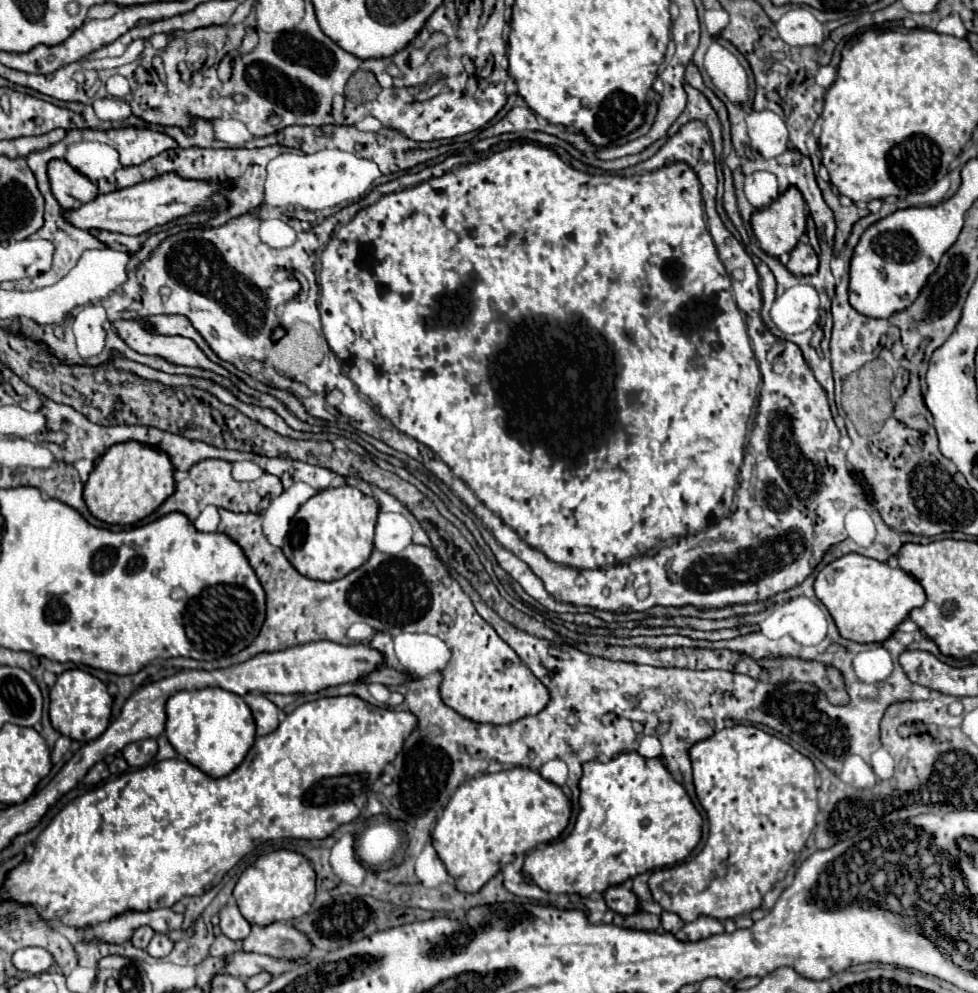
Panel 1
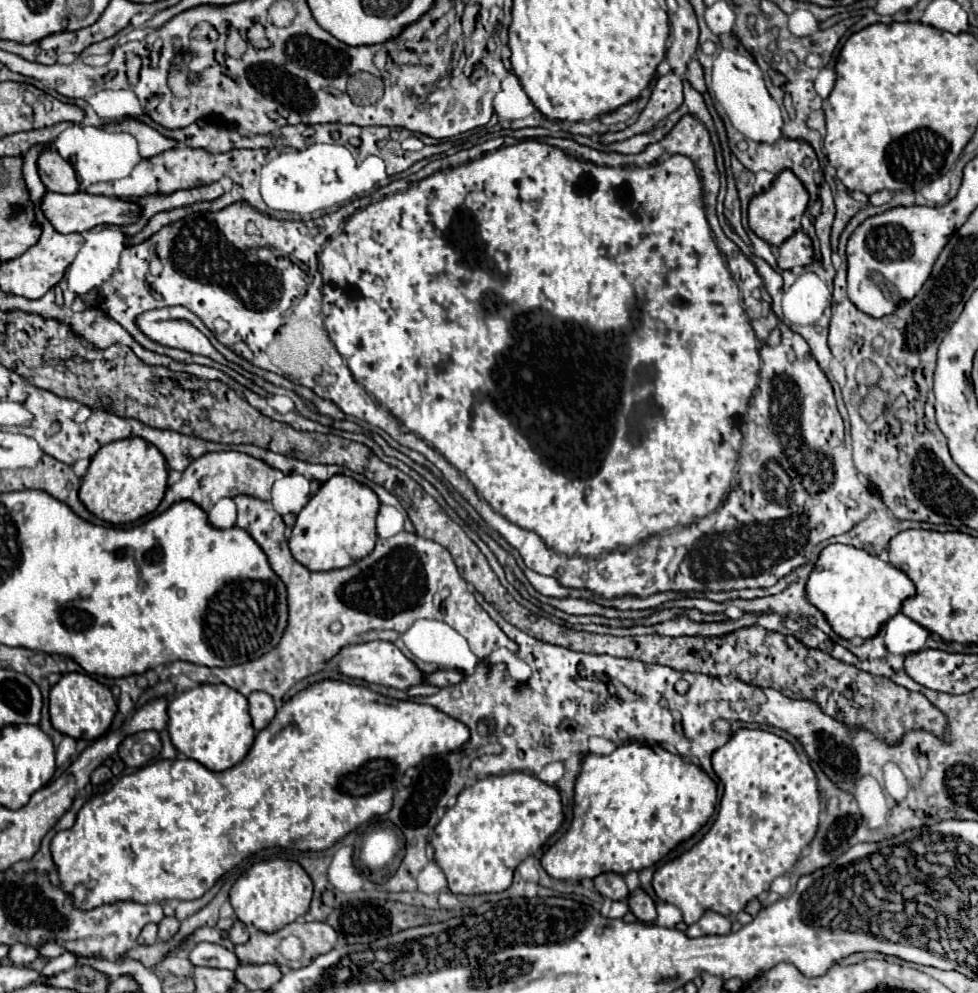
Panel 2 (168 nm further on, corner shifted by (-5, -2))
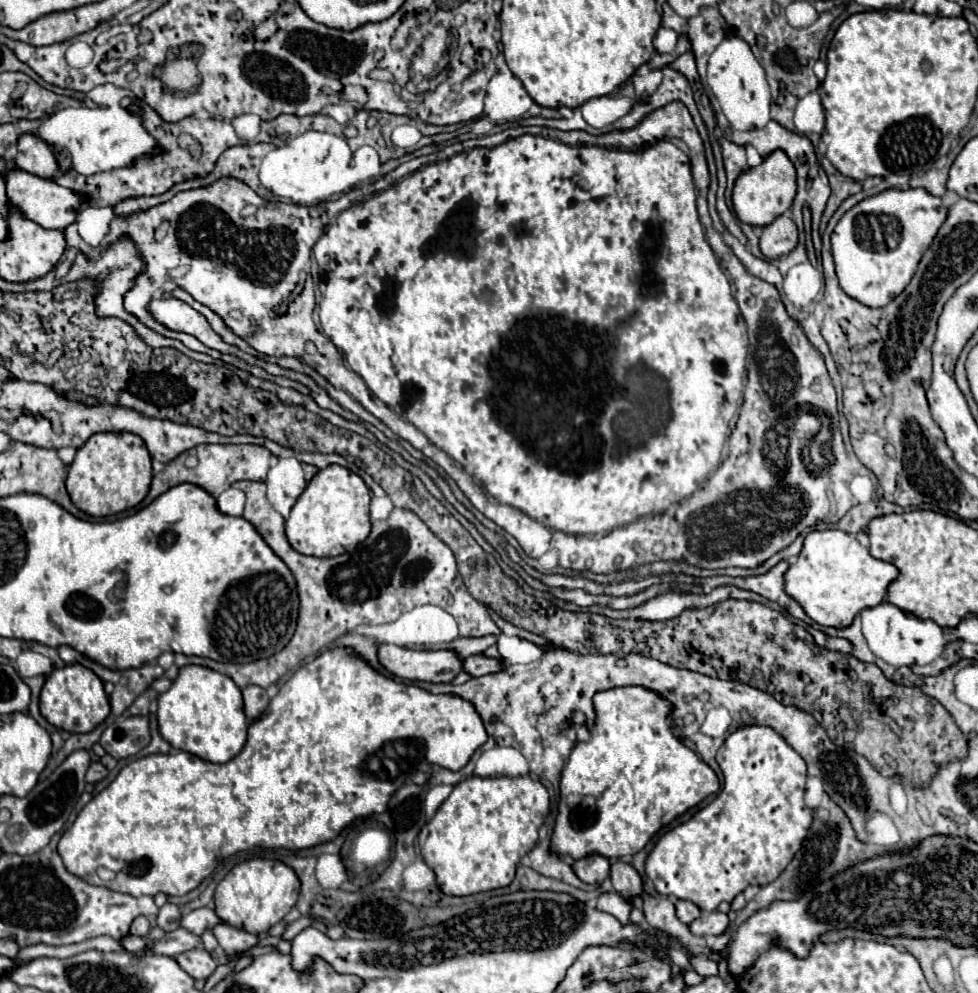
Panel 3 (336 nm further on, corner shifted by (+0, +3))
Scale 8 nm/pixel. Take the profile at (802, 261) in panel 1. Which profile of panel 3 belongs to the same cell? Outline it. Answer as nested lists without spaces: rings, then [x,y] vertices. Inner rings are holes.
[[[780,215],[780,219],[762,229],[760,249],[768,259],[788,255],[796,245],[798,245],[798,227],[788,215]]]

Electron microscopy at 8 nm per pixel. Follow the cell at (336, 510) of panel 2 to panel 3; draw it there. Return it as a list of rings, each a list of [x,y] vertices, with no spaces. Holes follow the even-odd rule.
[[[328,465],[318,471],[286,519],[288,543],[302,555],[336,557],[360,545],[370,533],[370,493],[362,477],[340,467]]]

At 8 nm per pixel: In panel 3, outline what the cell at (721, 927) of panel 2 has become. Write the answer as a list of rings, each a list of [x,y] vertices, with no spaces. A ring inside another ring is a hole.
[[[720,911],[702,913],[688,927],[690,927],[690,933],[694,933],[694,935],[720,935],[728,927],[728,915],[720,913]]]

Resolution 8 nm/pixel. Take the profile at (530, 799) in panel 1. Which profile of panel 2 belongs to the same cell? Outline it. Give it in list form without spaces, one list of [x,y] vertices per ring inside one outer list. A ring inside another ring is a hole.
[[[527,772],[487,776],[457,796],[455,806],[447,808],[435,826],[429,844],[453,894],[503,892],[511,886],[519,862],[533,856],[561,822],[563,810],[555,786]]]

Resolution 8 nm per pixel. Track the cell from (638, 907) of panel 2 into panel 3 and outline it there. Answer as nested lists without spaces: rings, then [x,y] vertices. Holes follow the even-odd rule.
[[[616,863],[612,865],[612,873],[610,873],[614,891],[626,899],[626,901],[634,901],[636,897],[642,895],[642,877],[636,873],[636,869],[632,865],[626,863]]]

